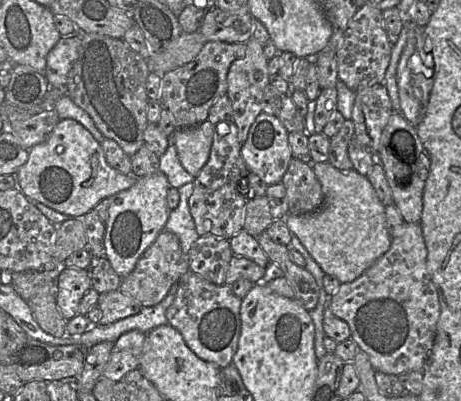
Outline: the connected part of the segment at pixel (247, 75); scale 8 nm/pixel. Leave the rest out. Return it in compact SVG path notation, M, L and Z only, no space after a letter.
M250 39L246 43L246 53L244 57L235 60L227 73L227 92L226 95L230 100L233 117L232 121L238 129L238 139L243 144L248 132L257 118L263 112L261 109L261 102L265 88L269 82L268 60L263 52L263 45L254 39Z

